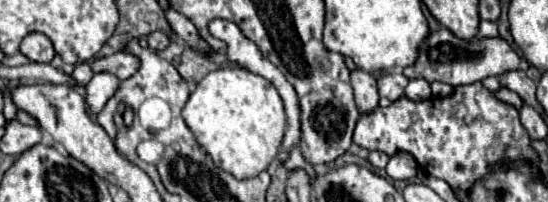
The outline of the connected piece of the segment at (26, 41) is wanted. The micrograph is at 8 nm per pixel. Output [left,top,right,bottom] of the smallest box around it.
[20,33,56,63]

